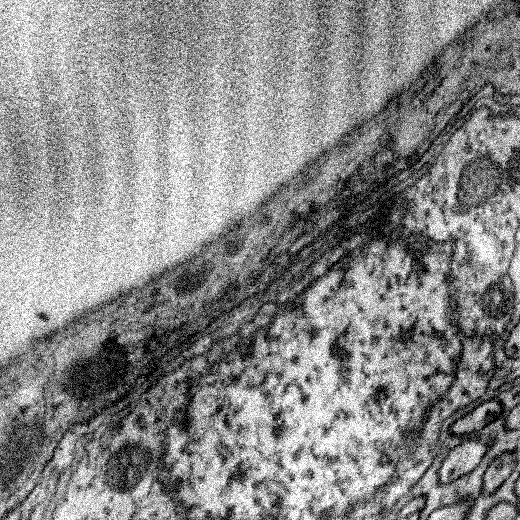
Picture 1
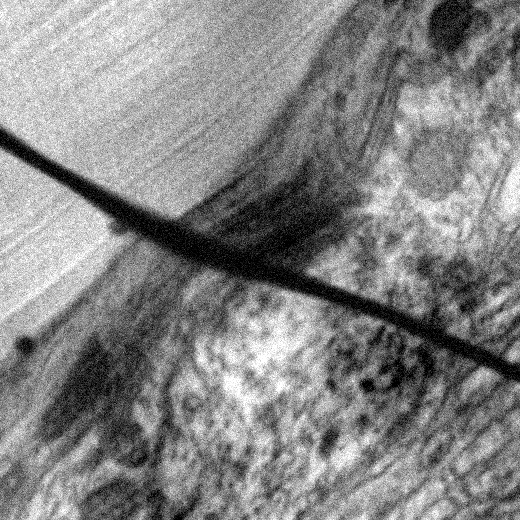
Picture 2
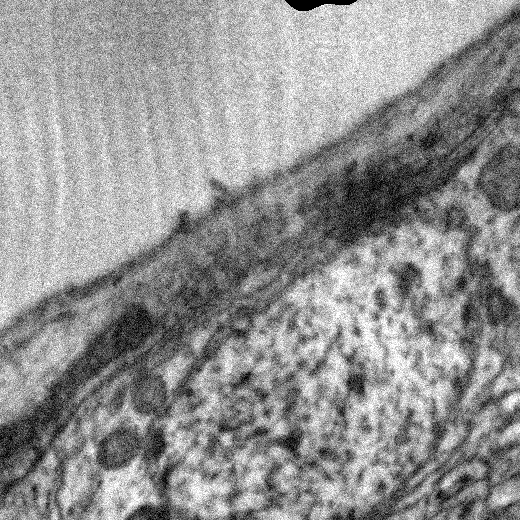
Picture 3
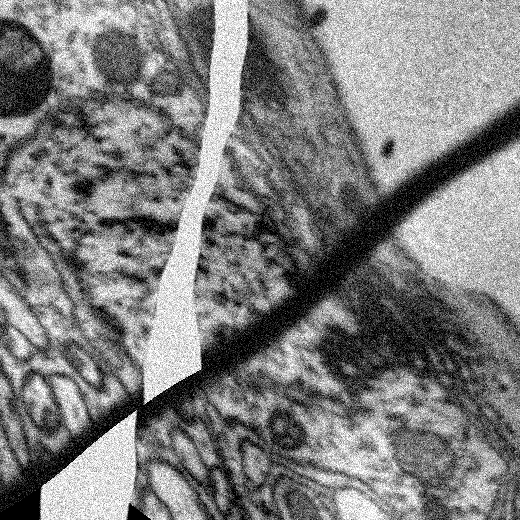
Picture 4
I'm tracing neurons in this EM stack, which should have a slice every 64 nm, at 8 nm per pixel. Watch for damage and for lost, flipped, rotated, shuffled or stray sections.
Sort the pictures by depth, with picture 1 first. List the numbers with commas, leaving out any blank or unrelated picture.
1, 4, 2, 3

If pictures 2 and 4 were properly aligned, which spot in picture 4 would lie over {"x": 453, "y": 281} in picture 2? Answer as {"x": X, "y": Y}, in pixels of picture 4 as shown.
{"x": 283, "y": 427}

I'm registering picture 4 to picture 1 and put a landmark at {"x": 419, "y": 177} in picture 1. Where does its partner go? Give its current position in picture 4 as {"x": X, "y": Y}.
{"x": 440, "y": 386}

